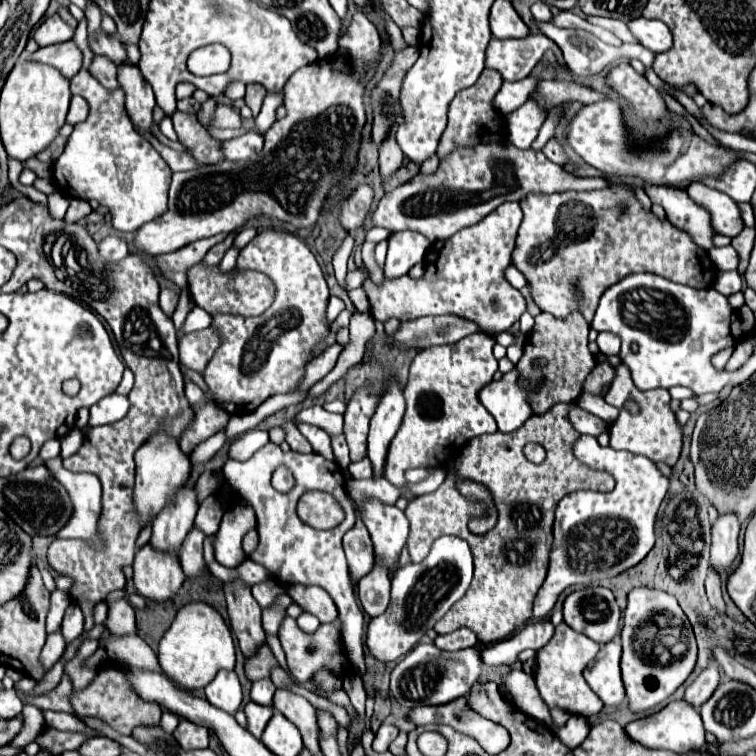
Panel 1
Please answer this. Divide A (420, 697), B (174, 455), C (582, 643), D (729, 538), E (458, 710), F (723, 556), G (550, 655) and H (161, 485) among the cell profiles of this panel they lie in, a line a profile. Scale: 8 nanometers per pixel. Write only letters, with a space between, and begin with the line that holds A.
A
B H
C G
D F
E

